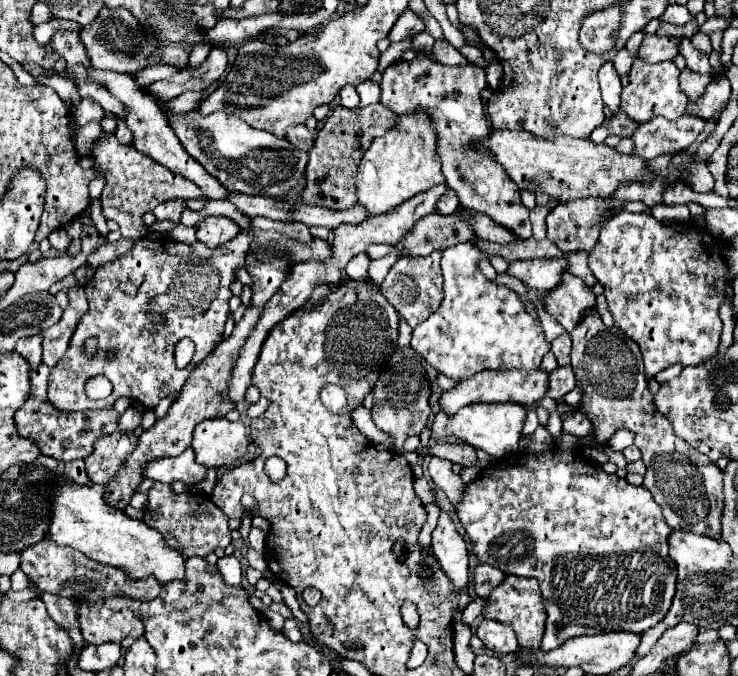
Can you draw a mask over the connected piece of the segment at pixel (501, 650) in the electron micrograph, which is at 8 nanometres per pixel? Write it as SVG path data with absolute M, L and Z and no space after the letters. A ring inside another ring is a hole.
M482 620L476 630L476 636L482 640L482 644L488 650L492 650L496 654L514 654L520 648L516 642L514 630L500 624L500 622Z

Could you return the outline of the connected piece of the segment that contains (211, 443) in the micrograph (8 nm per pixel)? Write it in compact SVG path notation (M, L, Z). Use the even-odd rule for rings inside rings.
M210 418L200 422L192 434L196 462L206 468L220 468L242 458L248 450L248 436L242 422Z

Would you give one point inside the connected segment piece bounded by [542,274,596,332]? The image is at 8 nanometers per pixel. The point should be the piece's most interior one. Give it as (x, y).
(568, 302)

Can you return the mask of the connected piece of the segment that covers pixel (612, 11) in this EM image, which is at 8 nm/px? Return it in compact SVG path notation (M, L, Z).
M610 6L600 14L594 12L584 18L580 30L580 44L588 52L598 52L598 54L608 52L610 48L614 48L618 26L620 26L620 8Z

